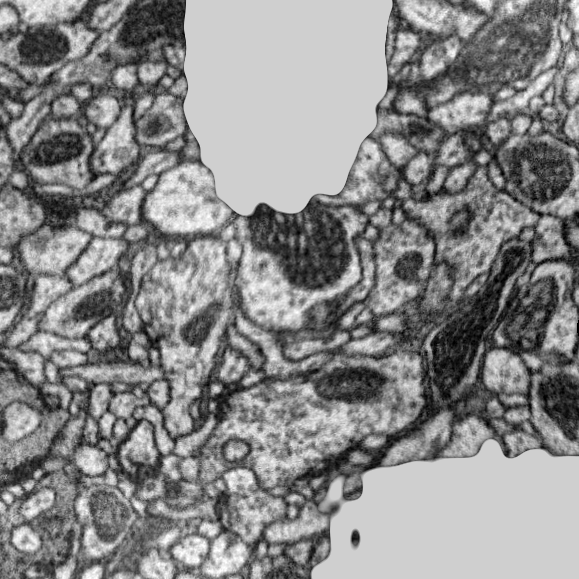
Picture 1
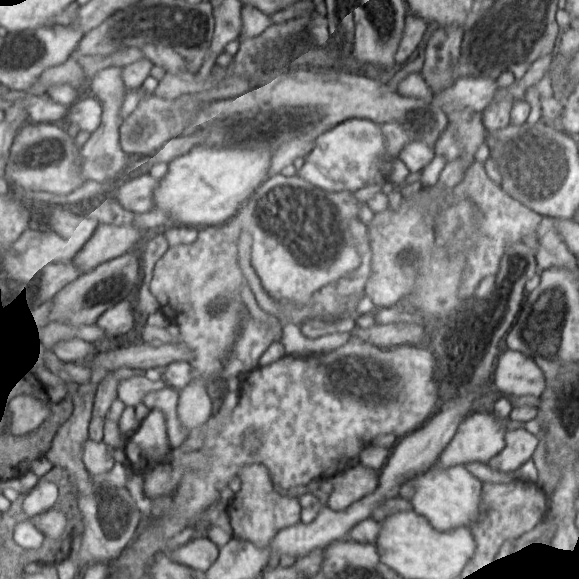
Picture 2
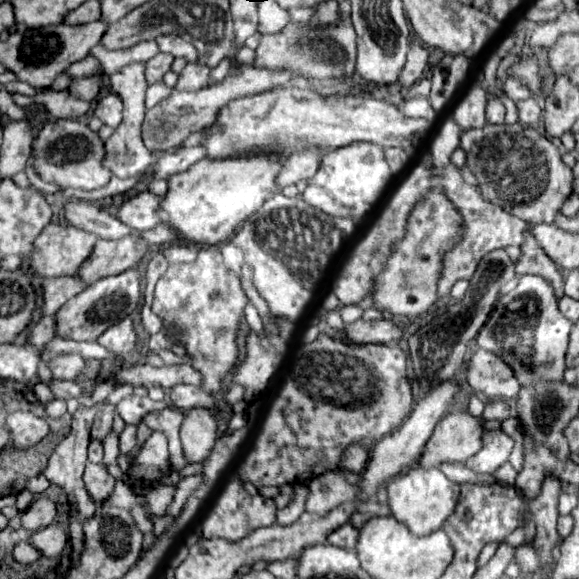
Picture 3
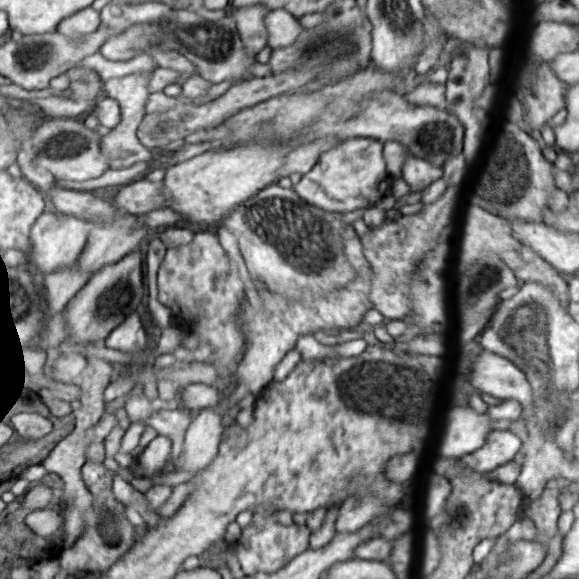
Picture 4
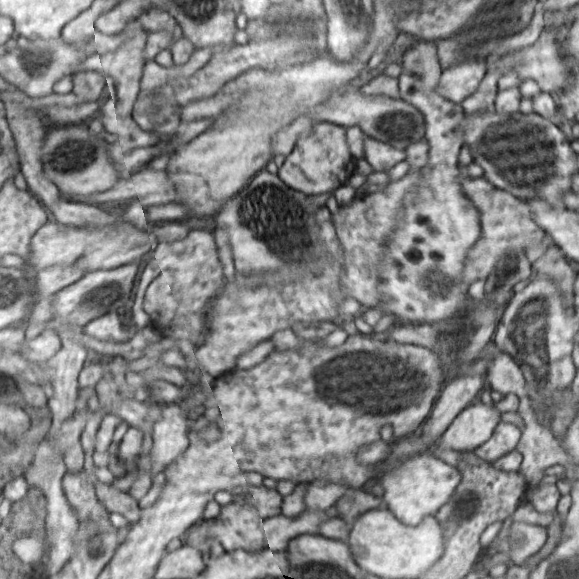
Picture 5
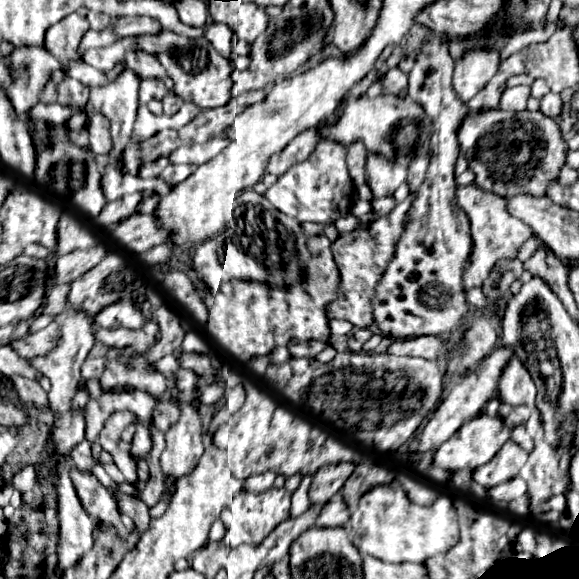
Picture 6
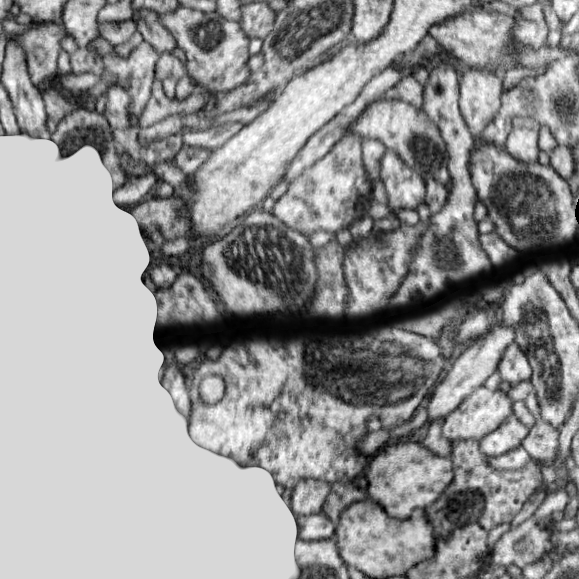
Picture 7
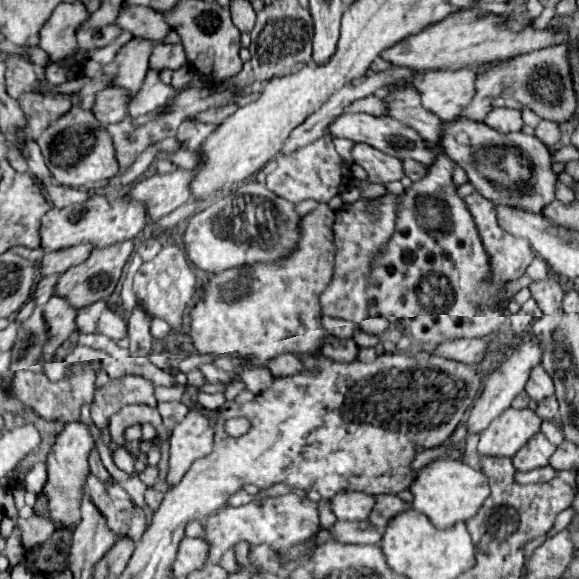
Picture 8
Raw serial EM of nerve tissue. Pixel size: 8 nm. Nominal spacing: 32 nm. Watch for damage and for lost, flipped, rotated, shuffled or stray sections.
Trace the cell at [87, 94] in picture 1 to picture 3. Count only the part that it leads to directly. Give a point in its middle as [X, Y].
[87, 89]

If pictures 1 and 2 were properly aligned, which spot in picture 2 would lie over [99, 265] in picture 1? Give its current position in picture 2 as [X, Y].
[106, 253]

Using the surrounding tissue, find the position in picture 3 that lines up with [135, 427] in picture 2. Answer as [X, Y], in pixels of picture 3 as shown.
[137, 447]

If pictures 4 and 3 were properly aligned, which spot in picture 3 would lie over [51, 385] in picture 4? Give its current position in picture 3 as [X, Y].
[44, 380]

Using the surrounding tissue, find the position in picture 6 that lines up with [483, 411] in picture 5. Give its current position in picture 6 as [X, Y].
[487, 427]

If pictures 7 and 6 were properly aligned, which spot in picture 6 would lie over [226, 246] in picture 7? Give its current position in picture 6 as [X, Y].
[215, 244]

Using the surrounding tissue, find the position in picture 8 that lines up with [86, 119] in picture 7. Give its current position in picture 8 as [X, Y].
[70, 121]

